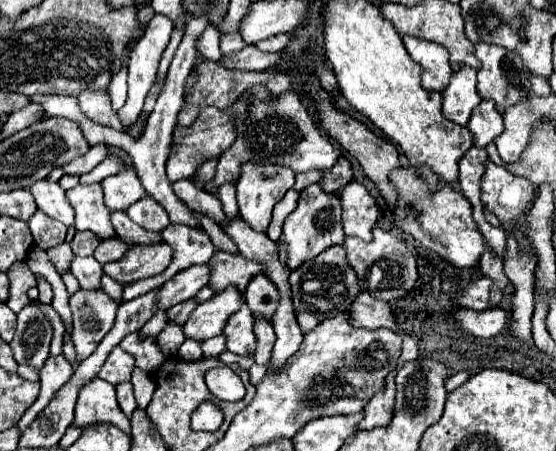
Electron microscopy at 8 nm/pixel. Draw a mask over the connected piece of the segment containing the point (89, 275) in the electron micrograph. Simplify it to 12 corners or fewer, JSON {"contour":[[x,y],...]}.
{"contour":[[74,256],[70,272],[82,288],[100,288],[102,264]]}

